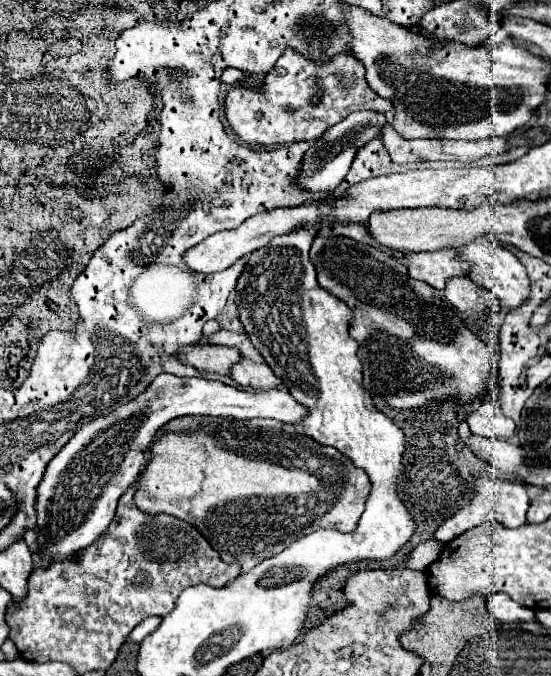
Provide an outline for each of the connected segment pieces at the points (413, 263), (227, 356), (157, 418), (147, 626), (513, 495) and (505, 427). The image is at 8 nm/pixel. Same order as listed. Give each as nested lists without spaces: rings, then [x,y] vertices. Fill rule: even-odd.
[[[445,248],[437,252],[421,252],[421,254],[407,254],[407,268],[409,276],[429,286],[443,290],[445,282],[455,276],[469,276],[471,264],[457,258],[455,248]]]
[[[197,344],[195,348],[185,348],[185,352],[181,352],[181,360],[185,360],[187,364],[195,366],[201,372],[231,376],[231,368],[241,360],[241,354],[237,348]]]
[[[161,374],[149,388],[131,400],[129,404],[123,404],[121,408],[109,412],[107,416],[101,416],[97,420],[91,420],[85,424],[69,444],[49,462],[49,468],[39,484],[39,498],[37,498],[37,524],[39,524],[39,544],[41,544],[41,556],[49,556],[49,562],[53,560],[65,560],[65,556],[73,556],[73,552],[87,548],[105,532],[105,528],[111,524],[115,516],[115,508],[123,492],[137,480],[141,474],[143,454],[153,442],[153,436],[161,426],[165,426],[169,420],[187,416],[187,414],[205,414],[205,416],[223,416],[223,418],[273,418],[281,422],[299,422],[307,416],[307,408],[287,392],[275,388],[273,392],[245,392],[231,386],[225,386],[221,382],[205,380],[205,378],[179,378],[173,374]]]
[[[149,616],[149,618],[145,618],[141,624],[135,626],[135,630],[129,634],[129,638],[133,642],[141,642],[145,636],[149,636],[151,632],[155,632],[155,628],[159,626],[159,622],[161,622],[161,616]]]
[[[479,478],[475,480],[475,492],[473,498],[469,500],[469,504],[461,506],[451,518],[447,518],[437,530],[435,530],[435,540],[447,544],[449,540],[457,538],[459,534],[463,534],[469,528],[475,528],[483,522],[491,522],[491,524],[501,524],[505,528],[517,528],[521,524],[525,524],[525,512],[529,506],[529,496],[527,490],[519,484],[513,484],[509,480],[503,478]]]
[[[471,412],[467,418],[469,430],[475,436],[483,436],[483,438],[491,438],[491,440],[499,440],[499,438],[513,438],[517,434],[517,424],[501,414],[491,414],[491,416],[483,416],[479,412]]]

